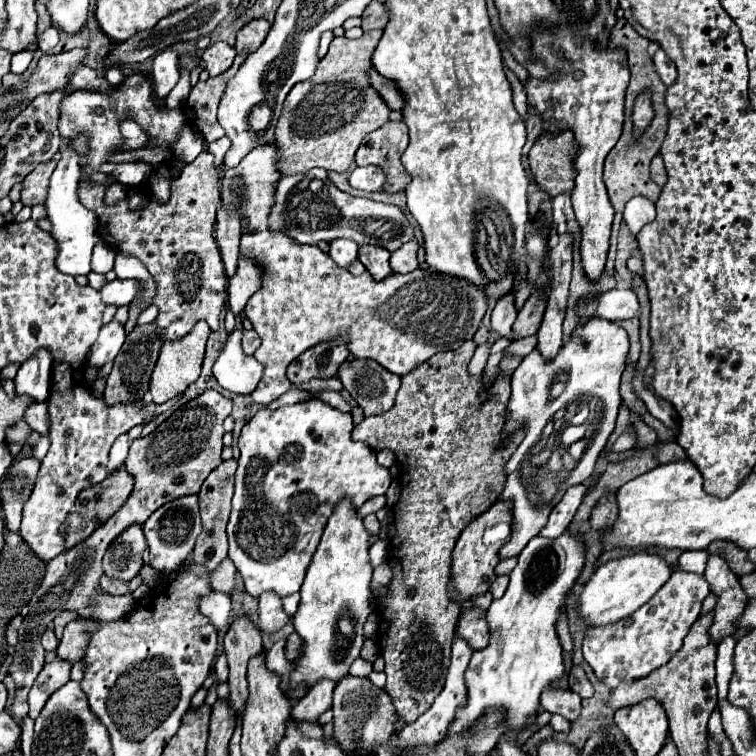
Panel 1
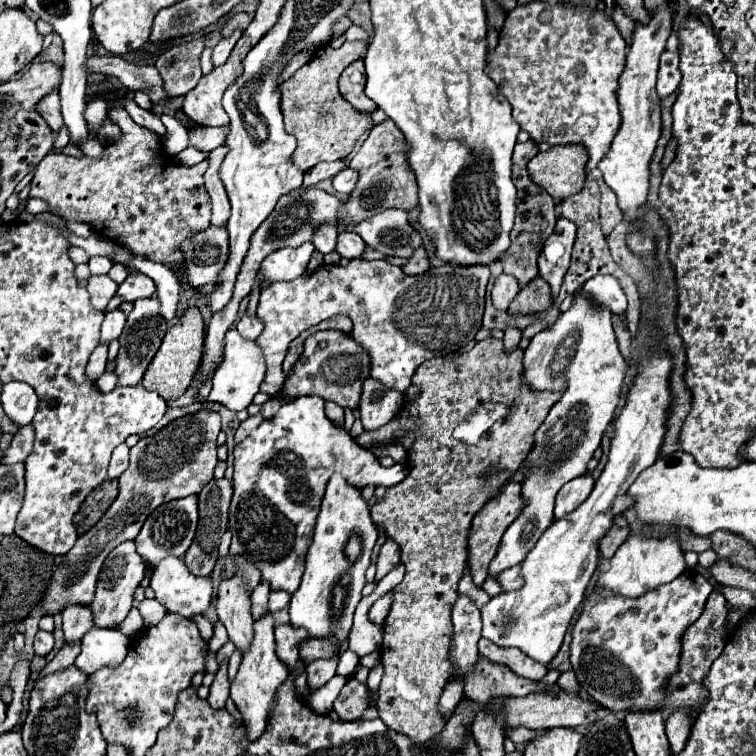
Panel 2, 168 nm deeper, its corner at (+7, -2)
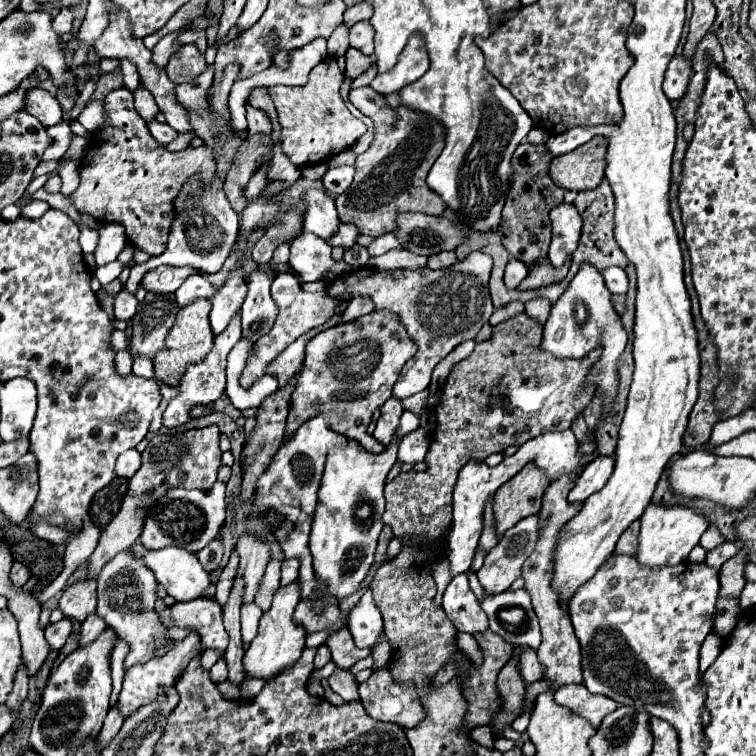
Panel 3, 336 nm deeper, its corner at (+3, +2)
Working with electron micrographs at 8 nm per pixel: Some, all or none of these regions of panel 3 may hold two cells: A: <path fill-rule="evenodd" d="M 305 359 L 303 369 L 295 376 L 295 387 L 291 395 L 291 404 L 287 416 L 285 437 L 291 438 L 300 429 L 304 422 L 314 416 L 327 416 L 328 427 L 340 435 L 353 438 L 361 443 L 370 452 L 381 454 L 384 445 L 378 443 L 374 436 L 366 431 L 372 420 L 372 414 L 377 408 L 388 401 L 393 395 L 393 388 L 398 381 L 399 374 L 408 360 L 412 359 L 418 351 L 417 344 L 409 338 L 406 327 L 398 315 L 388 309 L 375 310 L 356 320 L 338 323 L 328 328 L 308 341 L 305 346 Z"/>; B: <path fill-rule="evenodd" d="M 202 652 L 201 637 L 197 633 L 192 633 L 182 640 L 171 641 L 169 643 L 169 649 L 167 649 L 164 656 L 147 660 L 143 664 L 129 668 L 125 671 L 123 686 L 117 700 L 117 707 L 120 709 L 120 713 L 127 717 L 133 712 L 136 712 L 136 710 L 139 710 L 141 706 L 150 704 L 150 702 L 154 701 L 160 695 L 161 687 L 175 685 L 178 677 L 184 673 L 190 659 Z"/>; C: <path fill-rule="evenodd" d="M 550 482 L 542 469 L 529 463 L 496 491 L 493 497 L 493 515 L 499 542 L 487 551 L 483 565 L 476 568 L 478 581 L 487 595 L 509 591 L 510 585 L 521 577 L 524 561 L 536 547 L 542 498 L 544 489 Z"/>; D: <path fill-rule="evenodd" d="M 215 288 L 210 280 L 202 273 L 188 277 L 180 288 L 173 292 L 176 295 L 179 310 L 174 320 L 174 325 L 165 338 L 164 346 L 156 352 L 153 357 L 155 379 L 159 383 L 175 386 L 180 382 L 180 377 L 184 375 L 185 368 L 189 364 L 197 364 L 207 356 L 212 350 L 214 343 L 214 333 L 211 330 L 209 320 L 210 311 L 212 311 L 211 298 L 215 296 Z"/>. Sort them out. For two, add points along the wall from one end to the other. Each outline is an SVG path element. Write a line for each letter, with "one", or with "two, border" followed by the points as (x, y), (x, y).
A: one
B: one
C: two, border (538, 515), (534, 514), (523, 517), (499, 537)
D: two, border (210, 300), (205, 297), (197, 297), (179, 307)

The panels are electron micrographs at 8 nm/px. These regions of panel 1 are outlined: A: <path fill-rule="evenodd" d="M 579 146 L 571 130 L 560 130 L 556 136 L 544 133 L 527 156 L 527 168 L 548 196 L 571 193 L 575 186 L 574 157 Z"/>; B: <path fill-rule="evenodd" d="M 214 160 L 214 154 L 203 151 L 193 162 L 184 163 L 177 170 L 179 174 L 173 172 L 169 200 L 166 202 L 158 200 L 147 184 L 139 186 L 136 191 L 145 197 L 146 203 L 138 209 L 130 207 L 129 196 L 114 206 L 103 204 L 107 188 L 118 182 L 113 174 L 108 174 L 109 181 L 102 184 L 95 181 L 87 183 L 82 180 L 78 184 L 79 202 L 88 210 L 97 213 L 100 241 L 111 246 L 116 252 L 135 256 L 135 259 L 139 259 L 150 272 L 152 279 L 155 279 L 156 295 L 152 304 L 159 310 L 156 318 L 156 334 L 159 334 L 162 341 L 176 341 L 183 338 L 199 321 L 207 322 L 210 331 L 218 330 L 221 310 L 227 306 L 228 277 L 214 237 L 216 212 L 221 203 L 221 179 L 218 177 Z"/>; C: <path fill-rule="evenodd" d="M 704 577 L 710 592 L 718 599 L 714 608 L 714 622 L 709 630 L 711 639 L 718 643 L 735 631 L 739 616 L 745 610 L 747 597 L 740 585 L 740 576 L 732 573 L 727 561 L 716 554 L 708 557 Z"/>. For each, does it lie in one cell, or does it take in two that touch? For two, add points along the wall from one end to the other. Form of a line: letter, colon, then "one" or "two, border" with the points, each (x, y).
A: one
B: one
C: one

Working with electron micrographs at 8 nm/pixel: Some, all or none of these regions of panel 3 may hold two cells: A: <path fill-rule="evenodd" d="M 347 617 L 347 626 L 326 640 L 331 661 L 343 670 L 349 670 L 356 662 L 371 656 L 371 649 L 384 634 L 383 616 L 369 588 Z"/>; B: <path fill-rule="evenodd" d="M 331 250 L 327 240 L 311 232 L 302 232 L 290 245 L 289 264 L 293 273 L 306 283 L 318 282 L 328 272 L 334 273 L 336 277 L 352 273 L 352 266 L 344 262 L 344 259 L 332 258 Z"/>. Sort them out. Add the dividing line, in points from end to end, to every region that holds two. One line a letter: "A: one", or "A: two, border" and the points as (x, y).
A: two, border (347, 626), (353, 642), (358, 647), (371, 648)
B: one

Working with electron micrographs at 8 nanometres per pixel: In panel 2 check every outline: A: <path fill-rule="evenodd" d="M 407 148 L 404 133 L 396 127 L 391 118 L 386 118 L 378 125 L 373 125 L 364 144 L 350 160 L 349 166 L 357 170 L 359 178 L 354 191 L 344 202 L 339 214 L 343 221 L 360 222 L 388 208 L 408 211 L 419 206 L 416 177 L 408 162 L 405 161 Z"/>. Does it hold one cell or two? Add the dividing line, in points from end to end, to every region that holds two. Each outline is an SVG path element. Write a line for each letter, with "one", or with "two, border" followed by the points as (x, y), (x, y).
A: one

